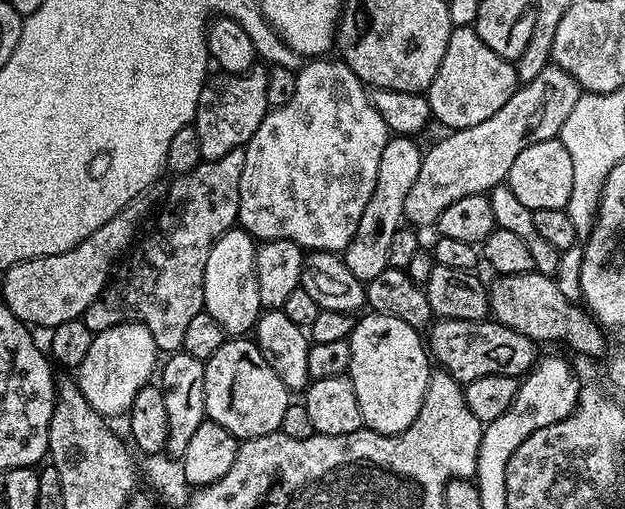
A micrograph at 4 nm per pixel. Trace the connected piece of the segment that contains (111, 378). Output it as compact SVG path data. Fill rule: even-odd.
M119 324L110 330L97 332L93 335L90 350L86 353L86 359L83 360L82 366L75 373L74 379L79 384L80 393L86 398L86 402L90 402L90 406L94 406L94 410L98 410L98 414L102 414L106 418L123 417L134 402L138 390L145 388L153 379L158 368L156 356L158 357L158 349L154 342L154 334L150 334L150 330L146 330L146 326Z

